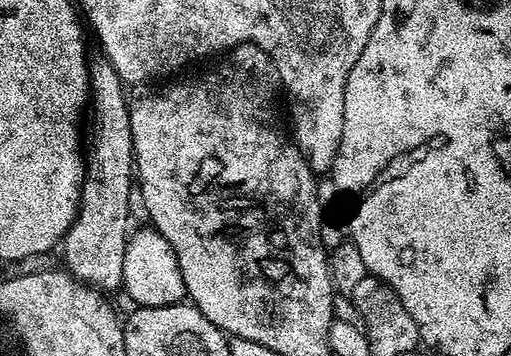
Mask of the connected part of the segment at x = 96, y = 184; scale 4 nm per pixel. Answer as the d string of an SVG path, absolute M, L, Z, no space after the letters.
M101 51L92 52L88 58L91 85L91 112L95 121L95 139L93 153L85 165L82 187L82 199L79 202L78 215L64 237L62 249L65 249L66 270L80 281L110 293L122 286L125 251L131 234L131 216L128 209L130 187L135 175L135 148L133 147L132 124L129 123L130 102L125 95L125 82L117 75L107 55Z

